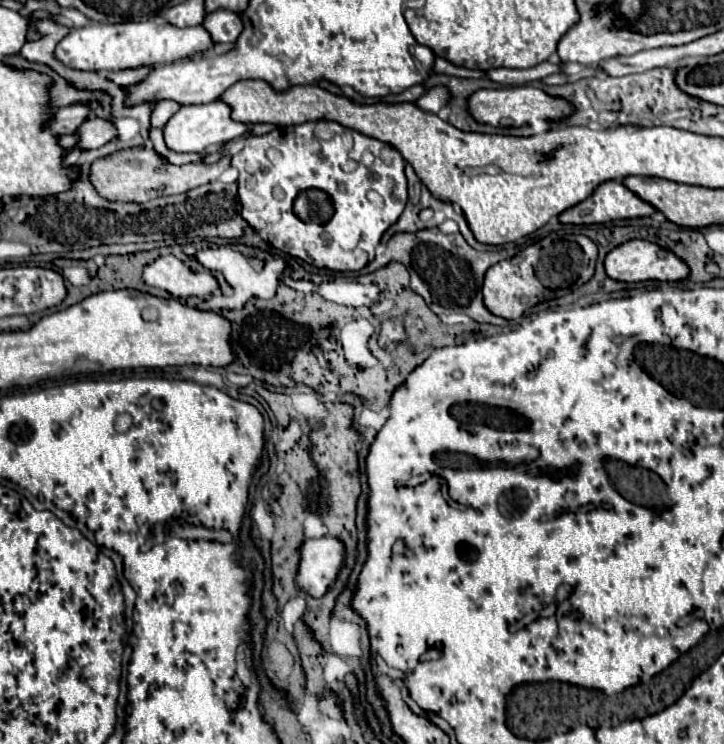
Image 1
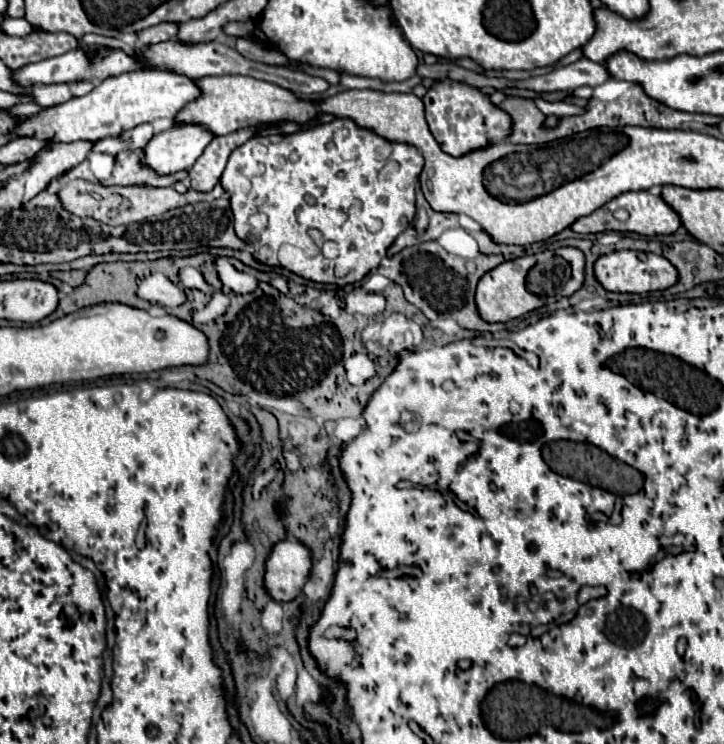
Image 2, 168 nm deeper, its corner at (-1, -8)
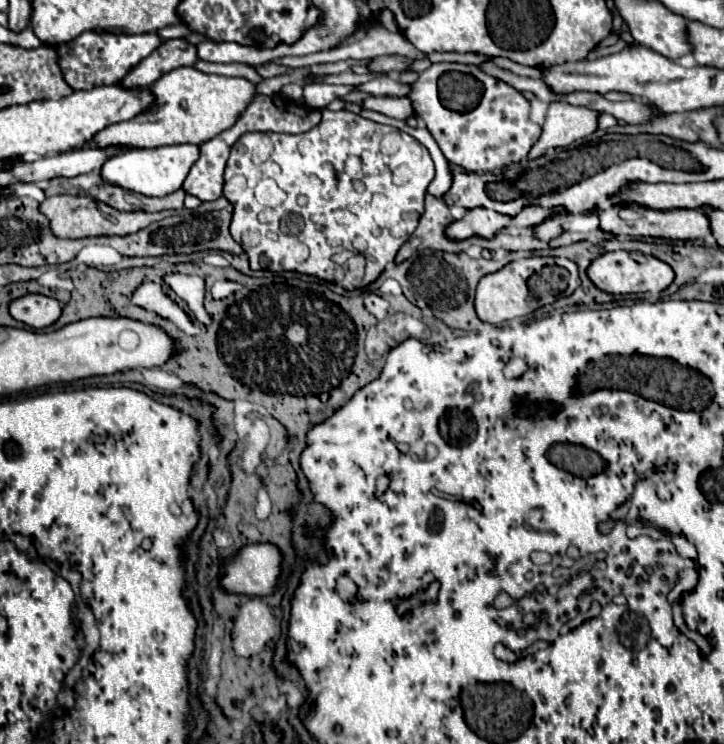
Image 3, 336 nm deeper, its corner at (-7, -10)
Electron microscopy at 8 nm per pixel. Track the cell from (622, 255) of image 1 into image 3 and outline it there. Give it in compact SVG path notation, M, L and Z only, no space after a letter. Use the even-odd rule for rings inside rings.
M610 251L600 255L590 263L586 269L588 279L606 293L660 293L674 281L674 271L664 261L652 257L652 255L640 255L640 253L628 253L628 251Z

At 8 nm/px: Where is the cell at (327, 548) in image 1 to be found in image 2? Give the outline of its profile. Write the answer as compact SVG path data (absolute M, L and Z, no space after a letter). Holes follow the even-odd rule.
M280 541L266 563L264 585L272 599L294 601L310 581L310 573L312 563L308 547L296 541Z

